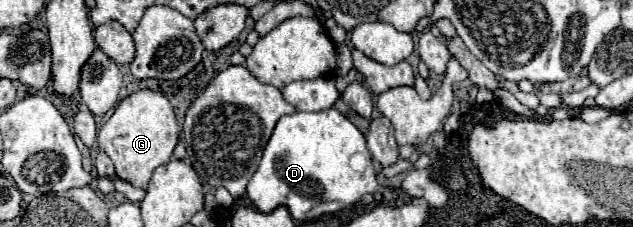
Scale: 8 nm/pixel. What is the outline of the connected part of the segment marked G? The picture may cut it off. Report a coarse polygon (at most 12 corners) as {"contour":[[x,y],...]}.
{"contour":[[154,90],[126,96],[98,132],[118,178],[146,190],[180,124]]}

